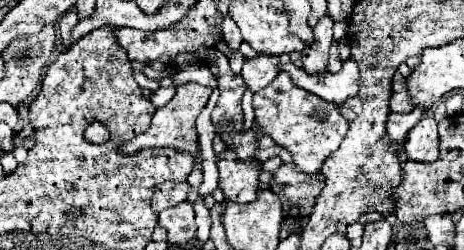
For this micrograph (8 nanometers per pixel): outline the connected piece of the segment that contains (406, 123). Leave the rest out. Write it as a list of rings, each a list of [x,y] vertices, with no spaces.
[[[416,107],[412,113],[400,115],[400,113],[392,113],[388,119],[388,135],[392,139],[398,141],[398,149],[402,149],[402,141],[408,135],[408,131],[422,119],[422,111]]]

